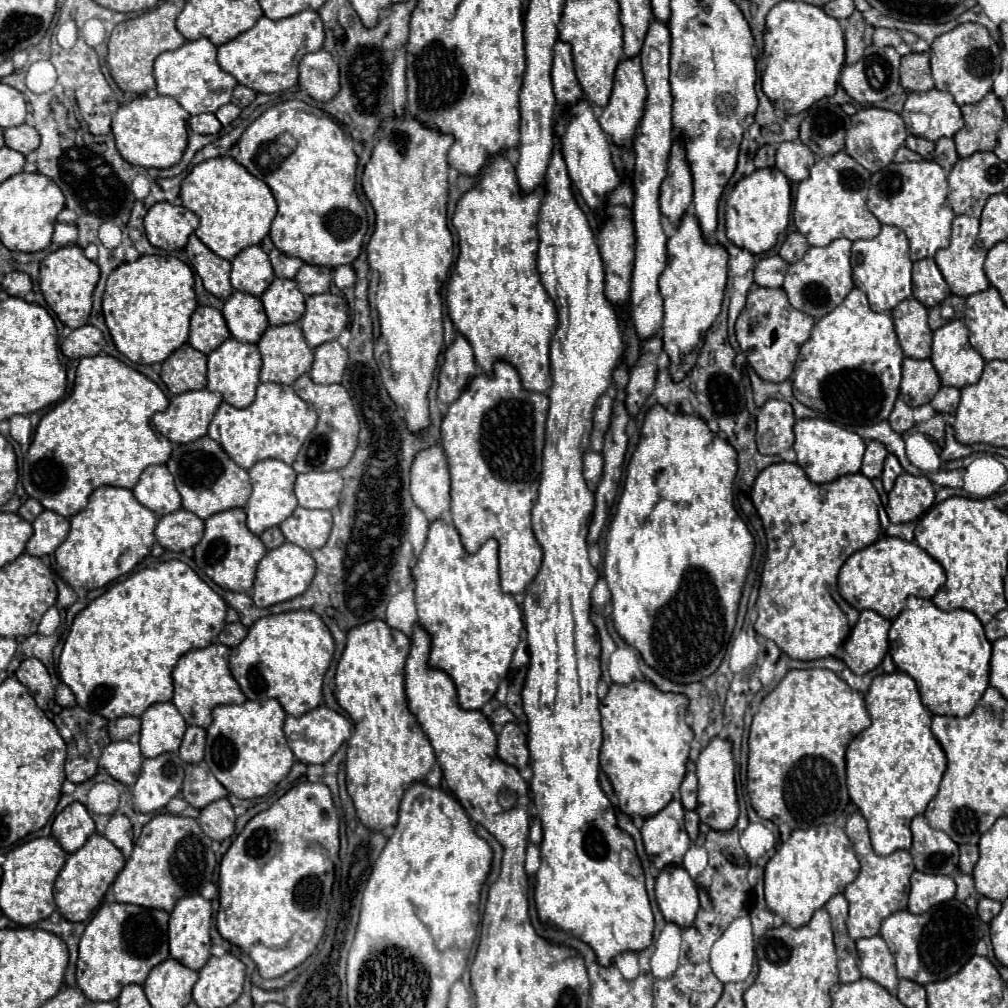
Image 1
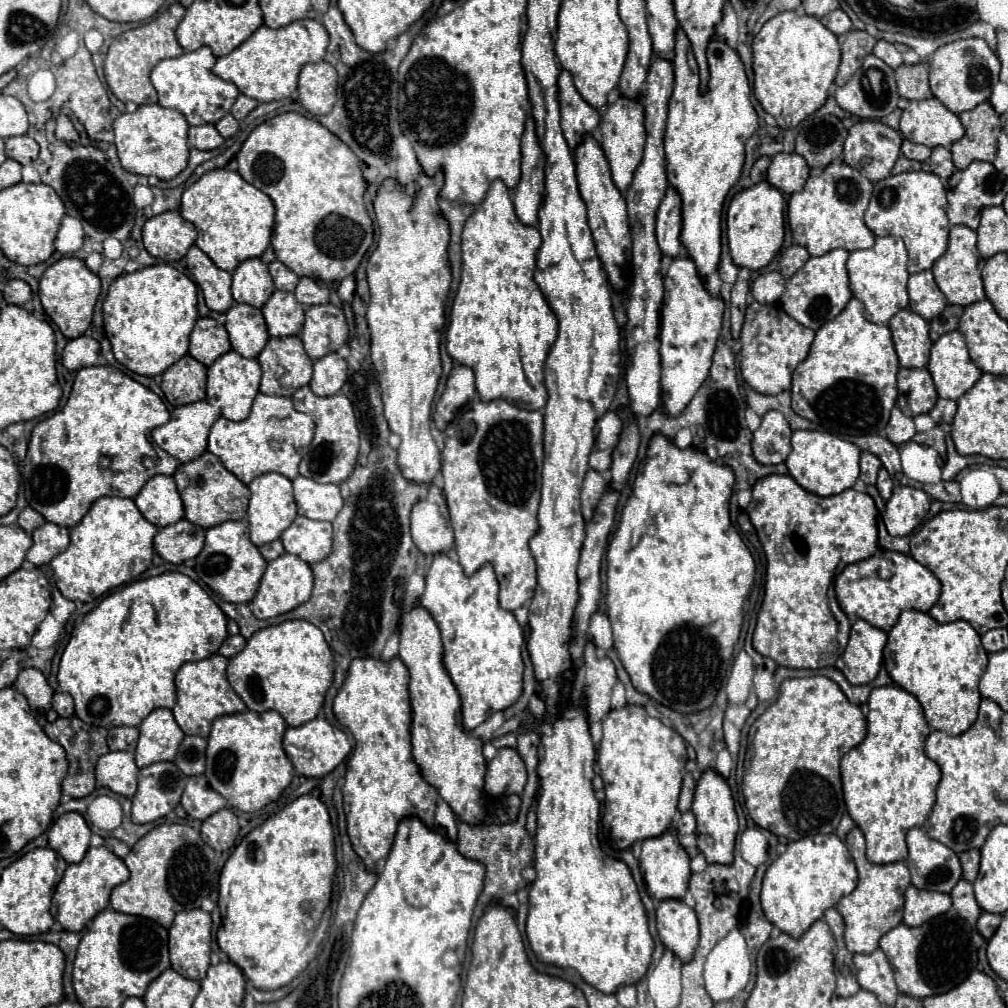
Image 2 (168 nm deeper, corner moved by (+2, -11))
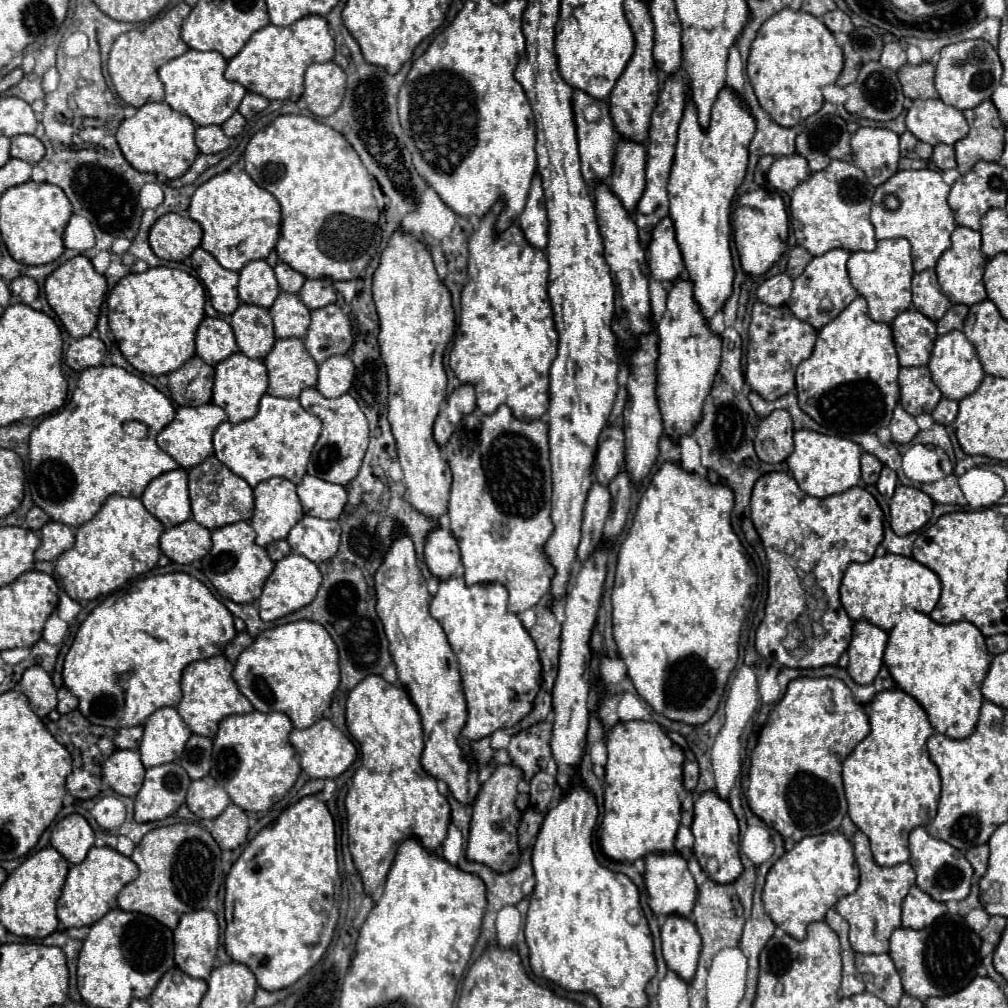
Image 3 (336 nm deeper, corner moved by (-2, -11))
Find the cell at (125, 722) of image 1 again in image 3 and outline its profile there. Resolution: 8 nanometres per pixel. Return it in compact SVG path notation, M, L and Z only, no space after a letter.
M127 727L127 729L117 729L115 735L115 747L117 749L139 749L143 737L143 727Z

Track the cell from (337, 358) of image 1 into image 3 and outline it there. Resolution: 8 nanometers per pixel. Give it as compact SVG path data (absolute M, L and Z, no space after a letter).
M333 355L319 365L317 391L323 397L339 397L349 391L355 367L347 355Z

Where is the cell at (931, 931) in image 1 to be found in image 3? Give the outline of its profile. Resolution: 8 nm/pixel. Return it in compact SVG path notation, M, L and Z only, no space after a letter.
M943 915L933 925L919 931L907 927L895 929L889 941L889 955L901 975L905 993L925 1001L929 997L957 993L975 979L977 967L981 963L979 945L979 937L973 935L973 931L961 915Z

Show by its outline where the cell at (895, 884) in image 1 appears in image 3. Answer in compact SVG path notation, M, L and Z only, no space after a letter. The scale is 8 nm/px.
M861 831L855 833L853 847L857 865L861 869L861 883L855 893L839 899L835 909L851 925L849 941L855 953L885 953L889 949L891 933L901 927L901 905L905 895L909 893L909 887L915 885L915 871L909 863L901 863L895 867L877 865L869 849L869 839Z

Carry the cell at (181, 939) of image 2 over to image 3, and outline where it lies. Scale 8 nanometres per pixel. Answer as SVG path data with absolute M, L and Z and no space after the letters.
M207 909L185 913L173 931L173 941L177 967L195 979L207 979L219 945L215 913Z

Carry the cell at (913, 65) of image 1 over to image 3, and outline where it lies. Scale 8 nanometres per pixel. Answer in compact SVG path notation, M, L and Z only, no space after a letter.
M931 63L921 65L903 65L897 71L897 77L903 85L903 93L909 99L935 99L937 89L933 85L935 67Z

